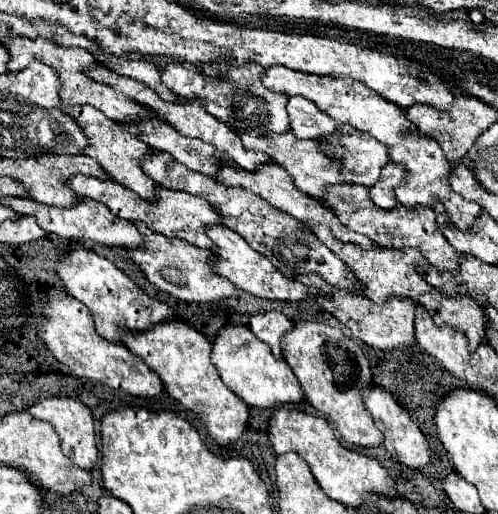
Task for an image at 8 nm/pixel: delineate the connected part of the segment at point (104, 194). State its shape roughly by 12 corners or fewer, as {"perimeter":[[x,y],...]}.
{"perimeter":[[75,175],[79,197],[127,221],[217,251],[205,227],[223,225],[211,203],[157,189],[145,201],[113,181]]}

